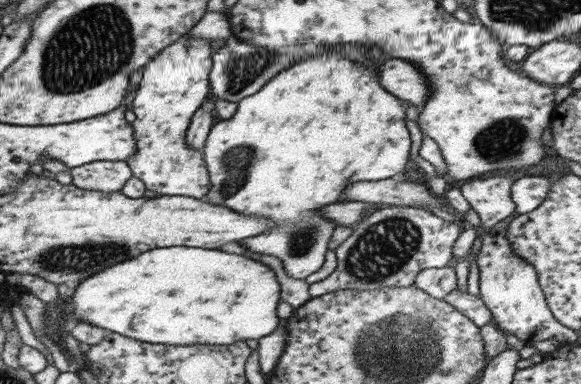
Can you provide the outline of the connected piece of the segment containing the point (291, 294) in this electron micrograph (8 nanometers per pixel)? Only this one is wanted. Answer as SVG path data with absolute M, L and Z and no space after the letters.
M243 248L242 255L252 260L265 264L276 276L280 288L280 301L287 304L293 310L304 305L308 300L308 284L304 280L292 279L286 275L281 260L273 256L260 255L257 252L250 252Z

